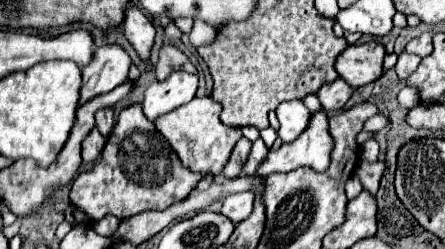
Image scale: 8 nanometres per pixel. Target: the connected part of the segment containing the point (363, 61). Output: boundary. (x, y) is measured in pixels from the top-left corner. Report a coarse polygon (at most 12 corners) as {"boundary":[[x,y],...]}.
{"boundary":[[376,40],[348,46],[336,70],[352,88],[382,76],[384,46]]}

